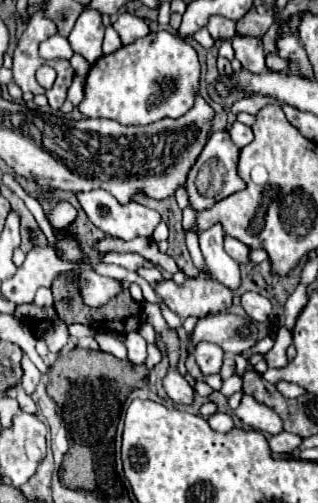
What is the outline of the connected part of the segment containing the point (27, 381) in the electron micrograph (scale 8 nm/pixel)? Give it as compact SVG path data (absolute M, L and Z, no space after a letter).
M23 352L23 360L21 360L21 368L23 368L23 378L21 378L21 386L25 388L27 394L33 394L37 382L39 382L39 370L37 366L27 358L27 354Z

